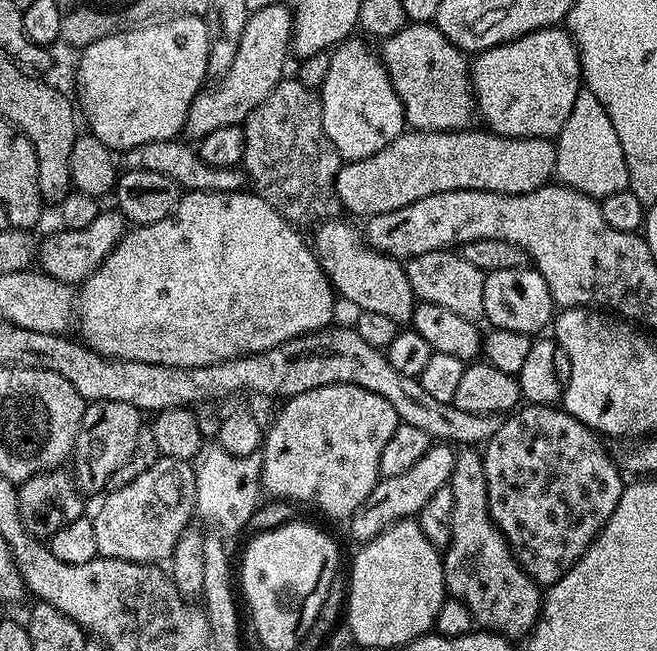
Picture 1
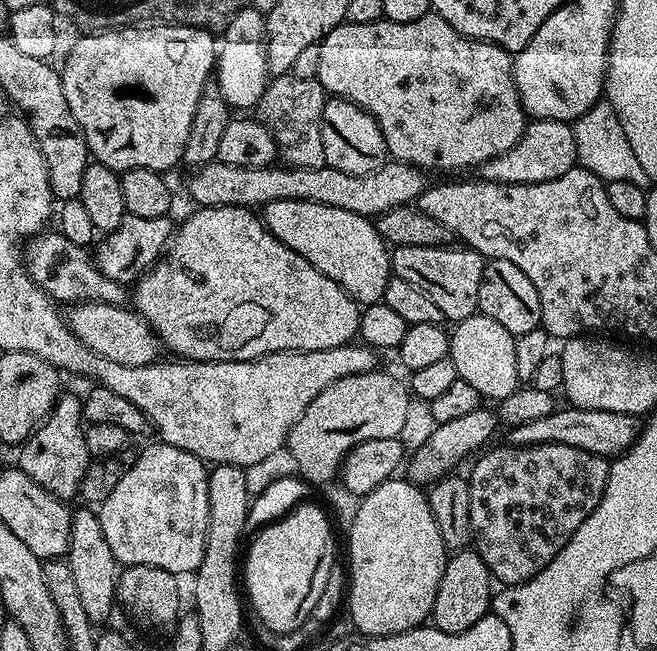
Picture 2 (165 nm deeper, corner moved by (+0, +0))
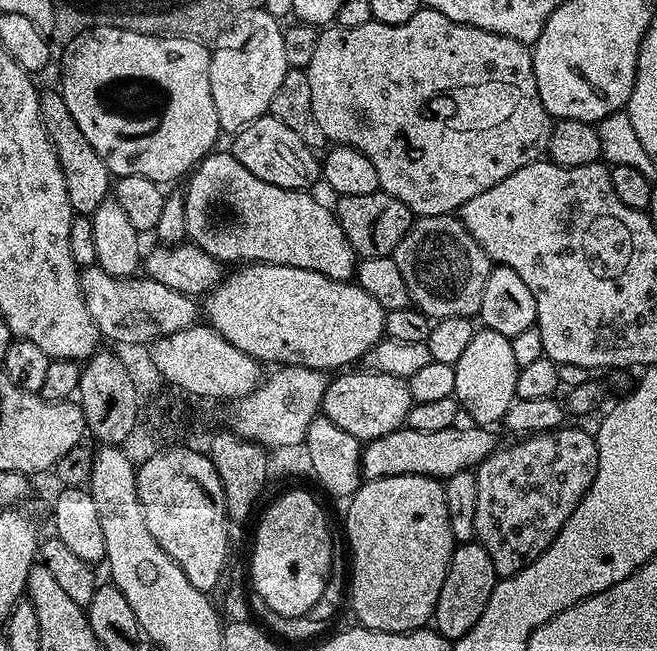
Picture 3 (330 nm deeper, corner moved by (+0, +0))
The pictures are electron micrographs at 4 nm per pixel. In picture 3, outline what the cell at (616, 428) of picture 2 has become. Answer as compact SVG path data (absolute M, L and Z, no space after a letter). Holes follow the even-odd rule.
M453 426L446 430L414 430L395 428L390 434L367 441L360 453L360 475L364 480L381 480L395 476L431 476L447 478L480 467L480 463L496 451L498 441L491 427Z

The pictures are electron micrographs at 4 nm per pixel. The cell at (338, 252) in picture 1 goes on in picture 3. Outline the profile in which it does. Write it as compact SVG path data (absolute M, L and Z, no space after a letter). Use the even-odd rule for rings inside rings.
M213 151L204 157L187 177L188 185L182 189L184 213L186 214L185 233L187 239L197 244L206 254L228 266L244 264L285 264L295 268L305 268L322 274L331 280L351 281L356 274L358 257L356 251L346 242L342 226L338 226L336 213L320 200L315 200L308 190L270 186L262 178L254 178L242 162L238 162L231 151Z

